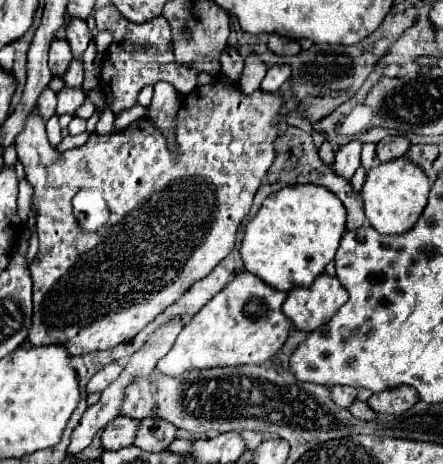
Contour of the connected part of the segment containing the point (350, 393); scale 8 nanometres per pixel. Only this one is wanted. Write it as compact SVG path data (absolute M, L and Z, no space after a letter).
M334 386L330 392L332 392L332 400L340 408L350 408L352 402L356 400L356 388L350 388L350 386Z

